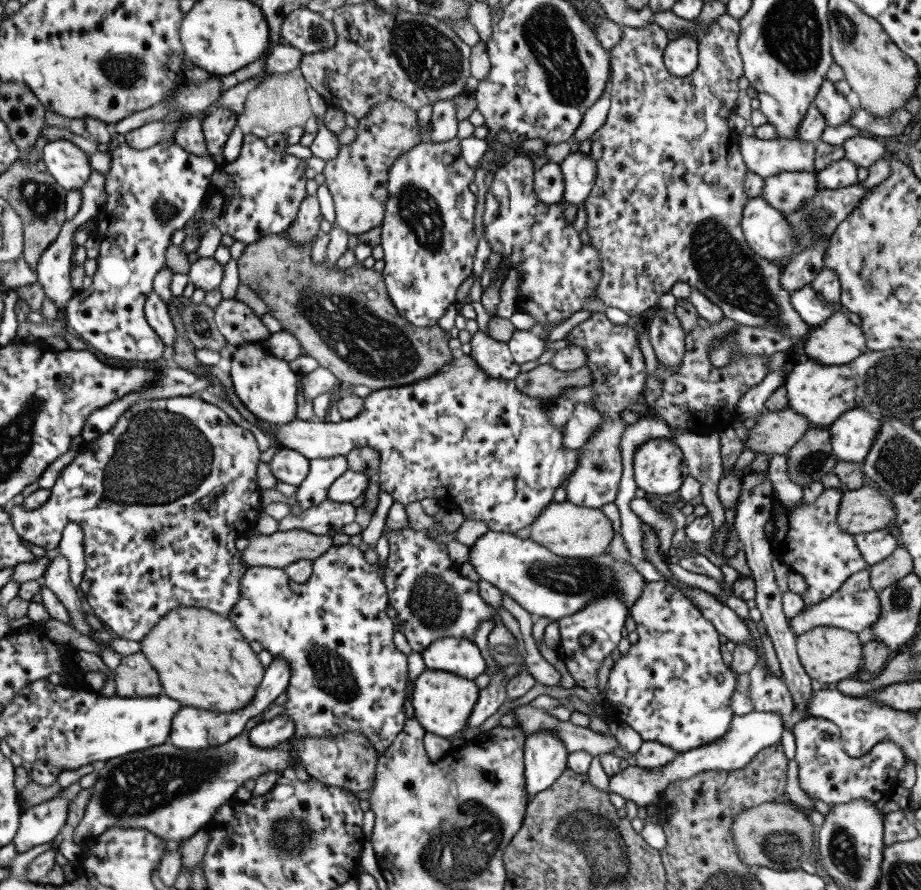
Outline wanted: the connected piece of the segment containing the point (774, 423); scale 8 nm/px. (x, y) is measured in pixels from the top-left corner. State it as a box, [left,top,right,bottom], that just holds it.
[744,408,811,455]

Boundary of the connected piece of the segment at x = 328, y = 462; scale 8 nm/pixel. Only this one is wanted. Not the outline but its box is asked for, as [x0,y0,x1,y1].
[297,456,348,508]

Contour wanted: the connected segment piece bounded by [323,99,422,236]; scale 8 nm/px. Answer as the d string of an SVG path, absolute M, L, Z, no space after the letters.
M388 99L372 106L367 116L358 120L356 139L341 145L338 155L324 168L324 182L335 204L335 224L349 235L364 234L382 224L388 200L388 170L412 146L422 143L418 114L410 105Z

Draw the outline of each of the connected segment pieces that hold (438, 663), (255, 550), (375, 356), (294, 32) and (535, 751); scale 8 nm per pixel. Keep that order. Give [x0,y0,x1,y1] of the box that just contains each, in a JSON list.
[[421,638,486,680],[241,530,333,568],[237,230,455,391],[280,9,337,54],[524,731,568,801]]

